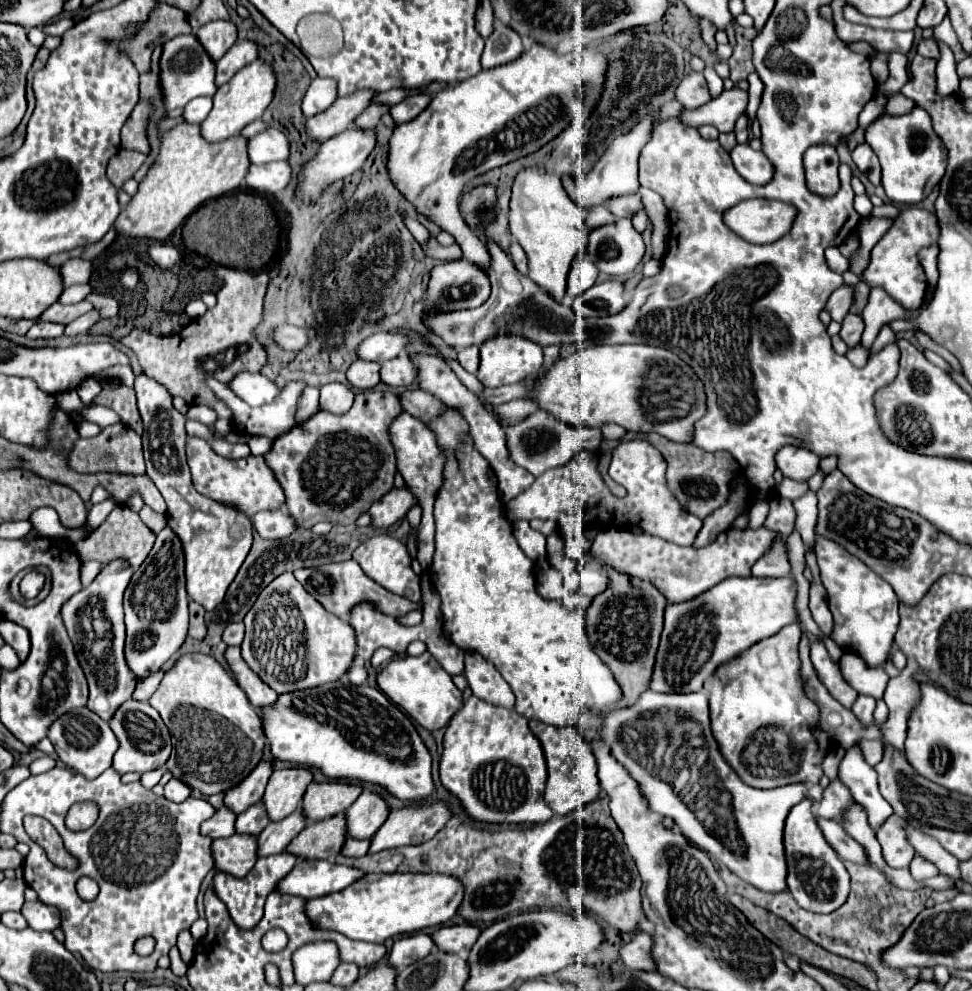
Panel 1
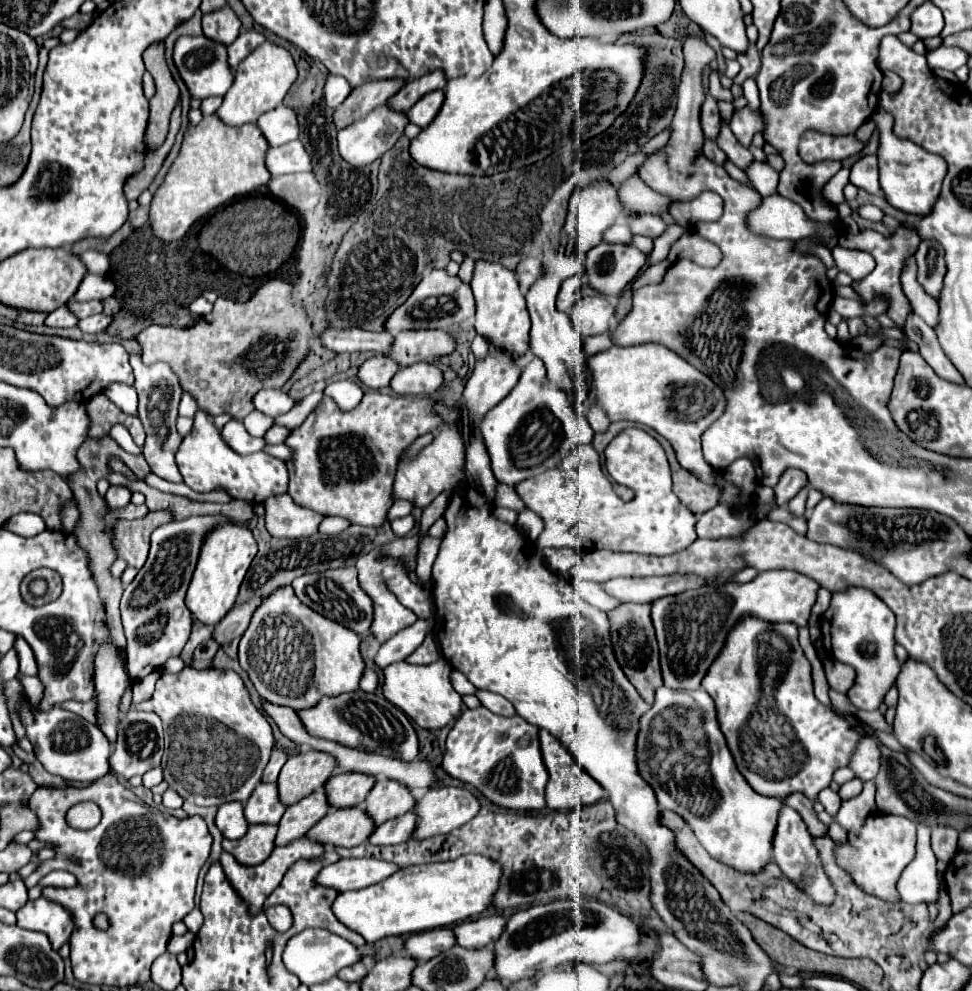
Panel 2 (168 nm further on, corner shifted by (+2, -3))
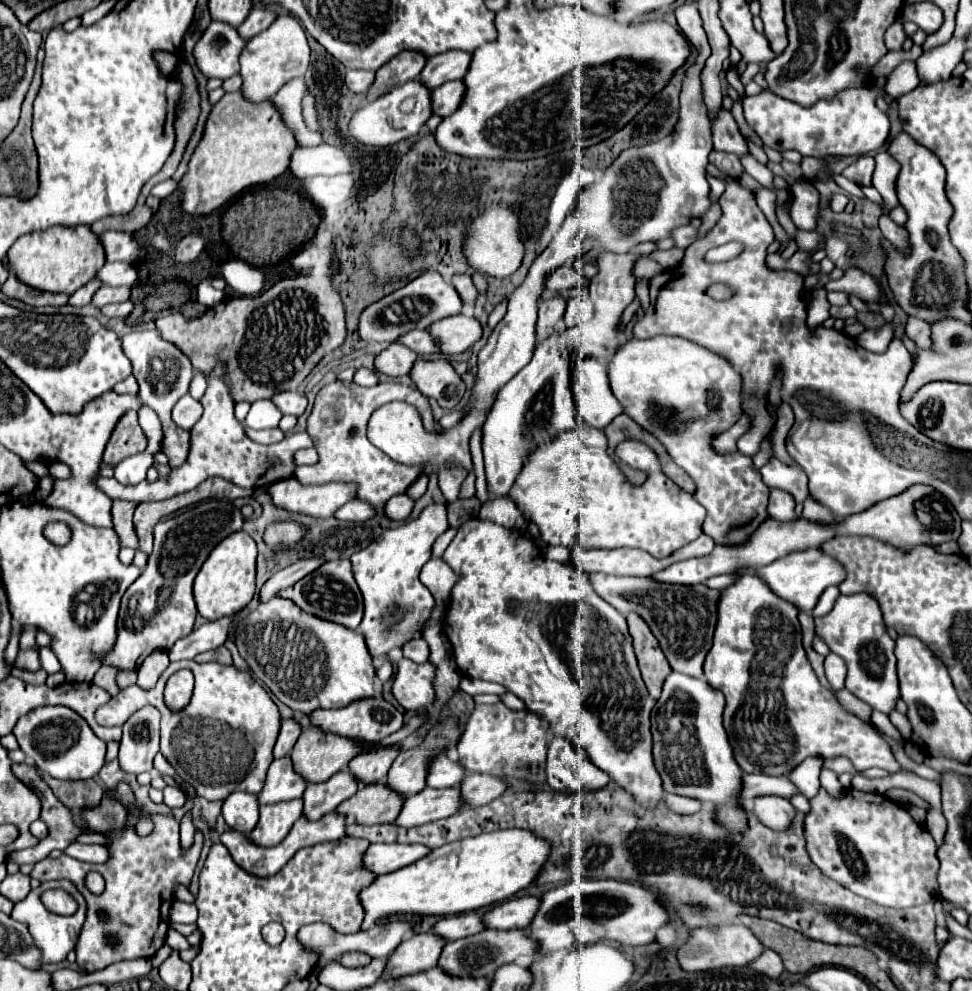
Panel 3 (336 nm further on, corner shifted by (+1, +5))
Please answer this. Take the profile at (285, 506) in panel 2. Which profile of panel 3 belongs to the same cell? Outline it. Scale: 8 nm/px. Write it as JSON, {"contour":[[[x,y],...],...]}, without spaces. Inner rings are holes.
{"contour":[[[294,478],[284,480],[284,482],[274,482],[268,492],[272,496],[274,506],[288,510],[292,514],[306,514],[312,518],[330,518],[342,504],[346,504],[348,500],[354,498],[352,490],[356,486],[344,486],[342,482],[330,482],[330,484],[322,484],[322,486],[300,486],[300,482],[296,482]]]}

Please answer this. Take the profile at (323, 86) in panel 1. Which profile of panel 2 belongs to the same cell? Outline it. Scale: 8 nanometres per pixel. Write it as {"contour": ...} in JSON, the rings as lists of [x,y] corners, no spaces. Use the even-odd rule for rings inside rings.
{"contour":[[[329,76],[325,84],[325,100],[331,108],[337,108],[351,94],[351,84],[343,76]]]}

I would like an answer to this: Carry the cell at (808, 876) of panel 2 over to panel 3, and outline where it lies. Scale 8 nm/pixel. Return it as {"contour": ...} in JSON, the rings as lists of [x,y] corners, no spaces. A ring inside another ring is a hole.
{"contour":[[[772,796],[772,798],[756,798],[754,800],[754,814],[764,826],[768,826],[776,832],[784,832],[792,824],[796,810],[790,804],[790,800]]]}

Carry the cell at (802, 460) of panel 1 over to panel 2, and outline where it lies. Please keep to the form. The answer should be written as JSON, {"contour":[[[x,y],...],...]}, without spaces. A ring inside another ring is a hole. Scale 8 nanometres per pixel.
{"contour":[[[787,468],[779,480],[779,484],[773,488],[775,492],[775,504],[777,506],[785,506],[803,486],[807,486],[805,474],[795,470],[795,468]]]}

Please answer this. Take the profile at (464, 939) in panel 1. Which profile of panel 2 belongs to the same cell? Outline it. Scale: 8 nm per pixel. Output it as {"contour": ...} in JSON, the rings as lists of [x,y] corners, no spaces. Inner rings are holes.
{"contour":[[[501,914],[461,922],[459,926],[455,926],[457,944],[463,948],[491,948],[499,940],[499,934],[503,932],[505,924],[507,918]]]}

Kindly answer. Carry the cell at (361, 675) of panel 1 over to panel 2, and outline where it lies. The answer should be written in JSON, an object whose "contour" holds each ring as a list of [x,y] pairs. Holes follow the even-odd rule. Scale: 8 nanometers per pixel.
{"contour":[[[365,670],[363,678],[361,678],[361,688],[363,688],[365,692],[375,692],[377,684],[379,684],[377,672],[375,672],[375,670]]]}

